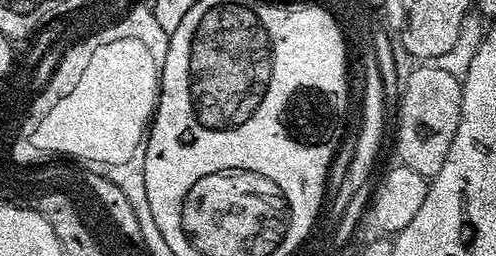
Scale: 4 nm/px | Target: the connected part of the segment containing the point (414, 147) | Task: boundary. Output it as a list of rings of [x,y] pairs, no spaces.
[[[423,63],[407,77],[403,94],[399,97],[399,122],[395,125],[395,153],[405,167],[417,171],[417,175],[432,178],[441,171],[445,155],[449,155],[449,143],[457,135],[457,123],[461,115],[463,83],[439,63]]]

